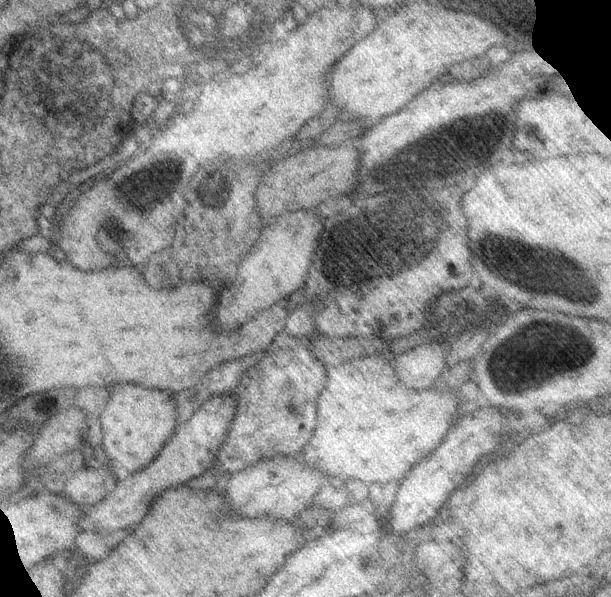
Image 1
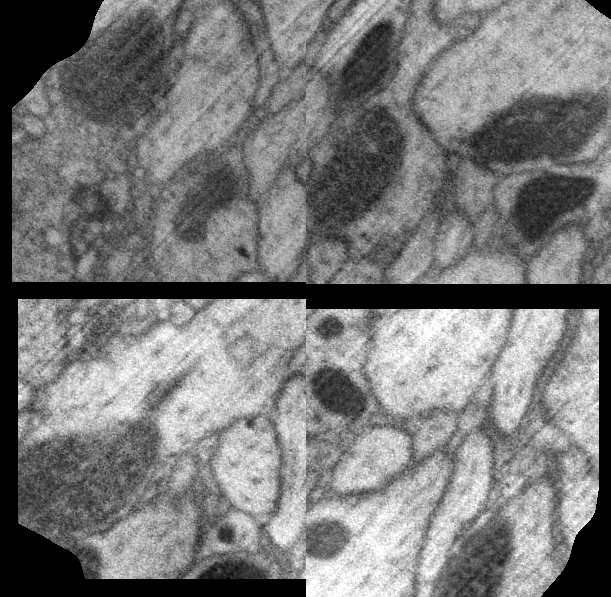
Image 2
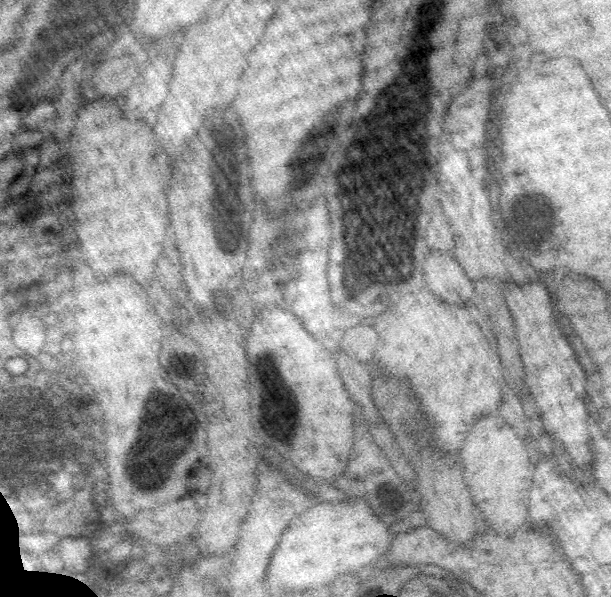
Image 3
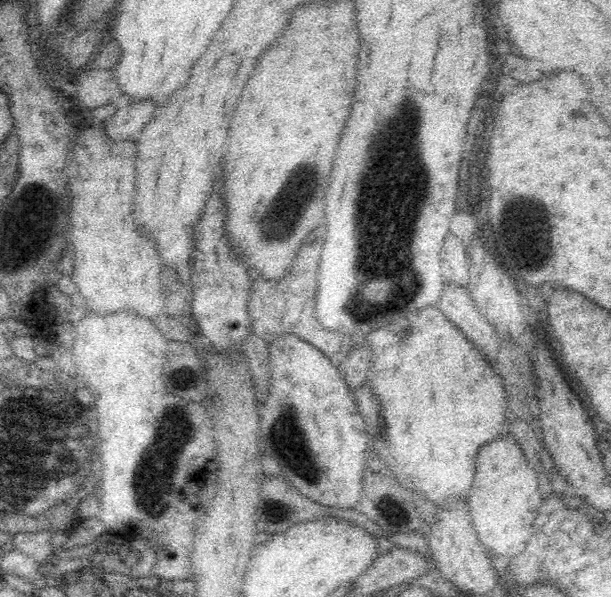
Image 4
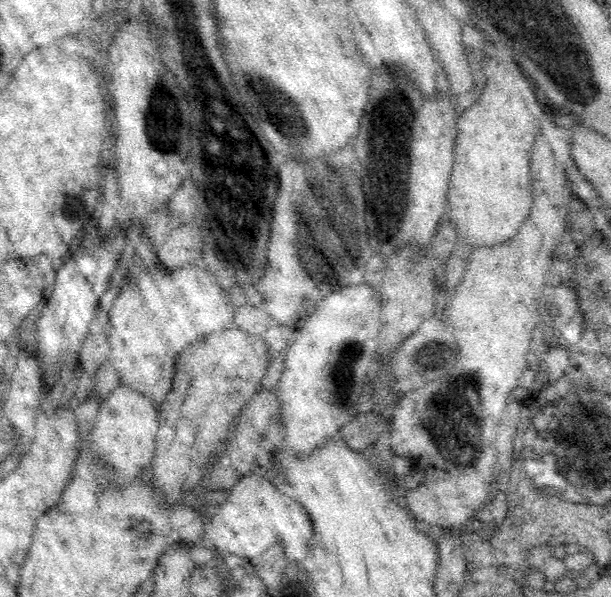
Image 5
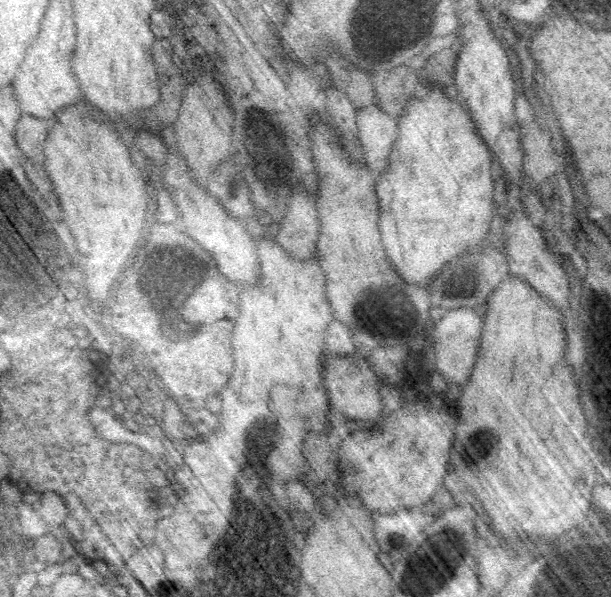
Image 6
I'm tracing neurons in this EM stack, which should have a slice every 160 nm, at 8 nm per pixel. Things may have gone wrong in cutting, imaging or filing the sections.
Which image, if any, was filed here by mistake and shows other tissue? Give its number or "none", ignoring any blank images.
none

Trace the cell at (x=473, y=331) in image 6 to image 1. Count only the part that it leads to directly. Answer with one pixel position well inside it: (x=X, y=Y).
(x=281, y=488)

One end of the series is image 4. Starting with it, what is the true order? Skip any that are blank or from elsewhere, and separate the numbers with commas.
4, 3, 5, 1, 2, 6

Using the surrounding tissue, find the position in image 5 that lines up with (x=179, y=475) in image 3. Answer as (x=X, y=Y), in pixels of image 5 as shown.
(x=431, y=475)

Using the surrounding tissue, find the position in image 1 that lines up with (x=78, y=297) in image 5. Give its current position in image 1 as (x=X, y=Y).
(x=387, y=510)

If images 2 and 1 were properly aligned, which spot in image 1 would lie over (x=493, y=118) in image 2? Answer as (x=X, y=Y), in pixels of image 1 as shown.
(x=551, y=247)

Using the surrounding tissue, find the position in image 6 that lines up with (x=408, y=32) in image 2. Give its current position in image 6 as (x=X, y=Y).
(x=224, y=39)

